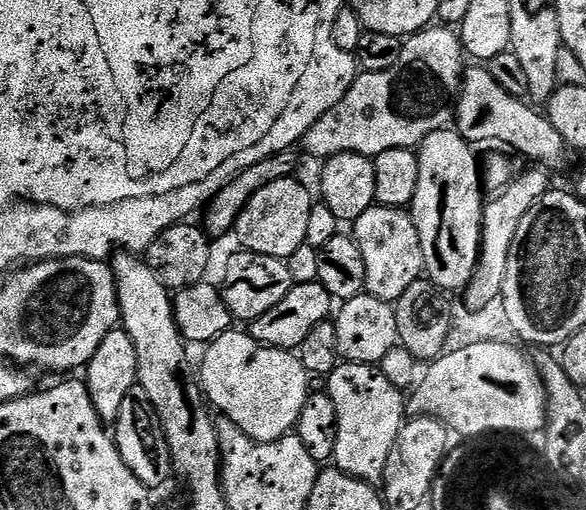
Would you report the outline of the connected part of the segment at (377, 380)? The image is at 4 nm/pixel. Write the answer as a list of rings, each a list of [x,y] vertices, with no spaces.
[[[340,362],[332,375],[326,376],[325,390],[337,409],[337,449],[334,466],[372,485],[382,484],[389,453],[405,422],[405,395],[370,363]]]

